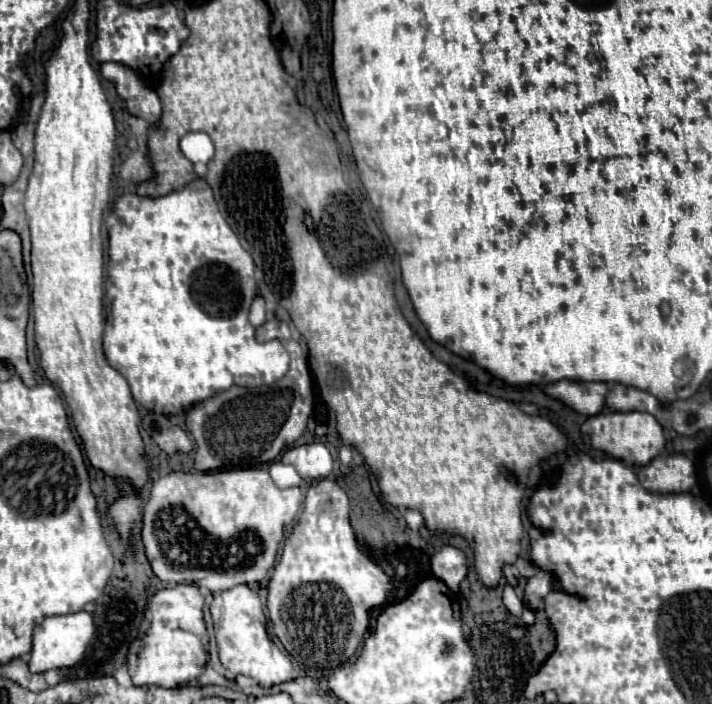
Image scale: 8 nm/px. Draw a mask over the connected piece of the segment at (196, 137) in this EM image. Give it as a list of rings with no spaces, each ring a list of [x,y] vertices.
[[[188,132],[180,140],[180,150],[184,152],[186,158],[194,164],[196,174],[206,174],[208,162],[214,158],[214,146],[208,134],[204,132]]]

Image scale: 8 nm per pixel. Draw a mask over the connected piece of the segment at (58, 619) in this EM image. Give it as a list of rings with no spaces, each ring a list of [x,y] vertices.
[[[76,612],[76,614],[66,614],[66,616],[50,616],[46,618],[42,624],[36,626],[34,630],[34,646],[30,652],[30,672],[46,672],[52,668],[72,668],[76,666],[90,640],[96,634],[96,626],[94,620],[88,612]]]

